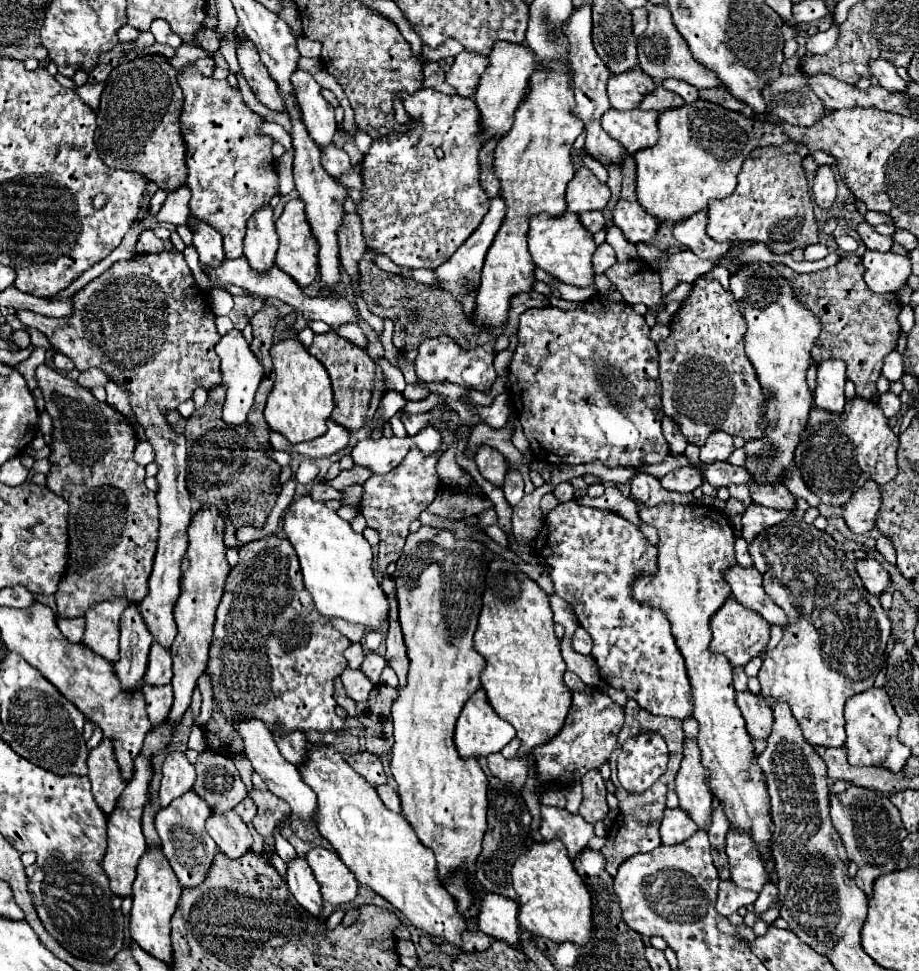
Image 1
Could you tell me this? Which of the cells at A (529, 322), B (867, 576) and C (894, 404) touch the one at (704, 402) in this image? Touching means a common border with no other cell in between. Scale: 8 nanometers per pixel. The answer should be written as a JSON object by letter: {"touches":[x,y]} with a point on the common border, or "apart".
{"A":{"touches":[659,380]},"B":"apart","C":"apart"}

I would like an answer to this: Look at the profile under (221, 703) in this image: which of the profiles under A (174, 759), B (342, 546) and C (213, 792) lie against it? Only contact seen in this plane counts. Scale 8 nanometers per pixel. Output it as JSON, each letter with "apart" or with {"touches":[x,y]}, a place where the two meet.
{"A":"apart","B":{"touches":[302,579]},"C":{"touches":[218,753]}}

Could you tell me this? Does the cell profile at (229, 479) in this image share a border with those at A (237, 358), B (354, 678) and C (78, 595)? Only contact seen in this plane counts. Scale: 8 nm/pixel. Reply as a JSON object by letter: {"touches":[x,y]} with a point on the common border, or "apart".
{"A":{"touches":[222,407]},"B":"apart","C":"apart"}

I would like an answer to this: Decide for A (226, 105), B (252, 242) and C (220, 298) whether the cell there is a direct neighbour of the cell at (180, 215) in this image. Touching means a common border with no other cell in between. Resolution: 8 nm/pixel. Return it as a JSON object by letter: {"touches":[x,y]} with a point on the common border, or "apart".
{"A":{"touches":[189,198]},"B":"apart","C":"apart"}

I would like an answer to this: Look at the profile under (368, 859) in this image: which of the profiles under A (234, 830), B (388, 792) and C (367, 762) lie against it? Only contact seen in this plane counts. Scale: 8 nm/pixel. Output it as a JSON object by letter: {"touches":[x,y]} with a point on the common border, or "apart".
{"A":"apart","B":{"touches":[384,803]},"C":{"touches":[358,773]}}

